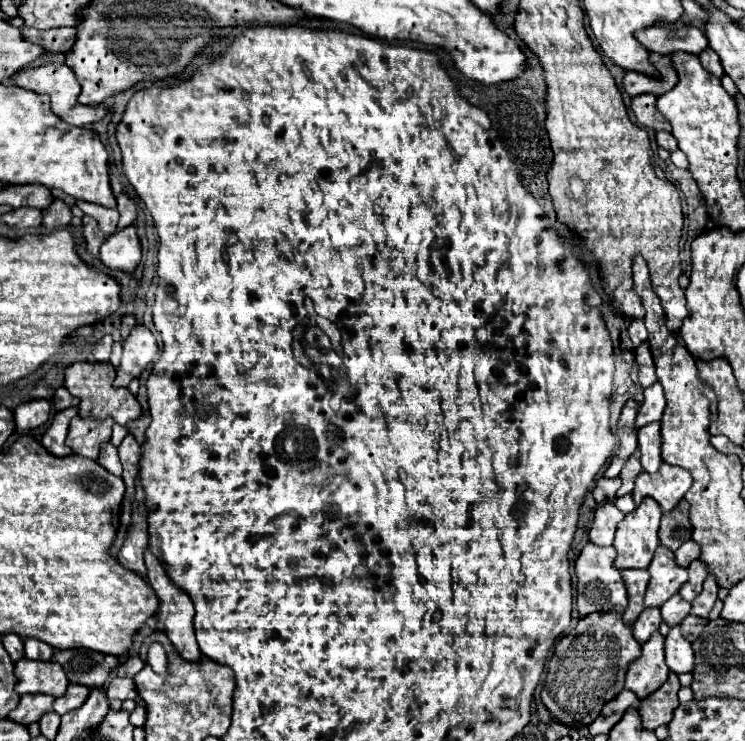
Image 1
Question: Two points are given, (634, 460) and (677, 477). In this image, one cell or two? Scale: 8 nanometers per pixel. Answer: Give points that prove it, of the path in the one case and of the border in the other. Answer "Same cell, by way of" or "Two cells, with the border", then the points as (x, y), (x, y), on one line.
Two cells, with the border (631, 494), (633, 492), (635, 481), (638, 477), (638, 474), (640, 474), (640, 472), (643, 471)

